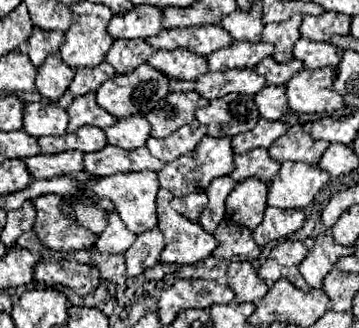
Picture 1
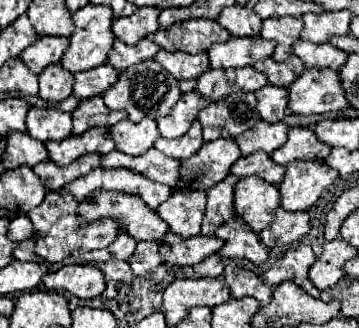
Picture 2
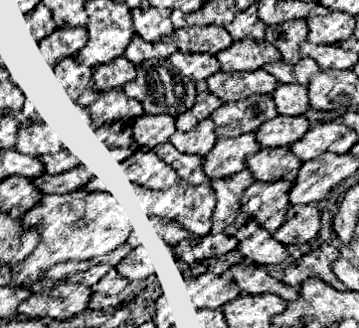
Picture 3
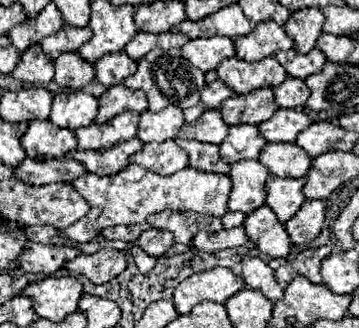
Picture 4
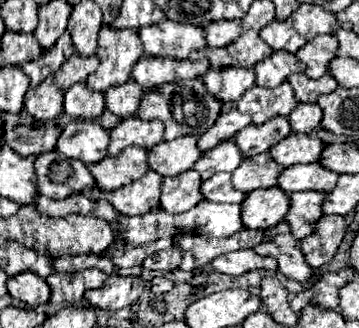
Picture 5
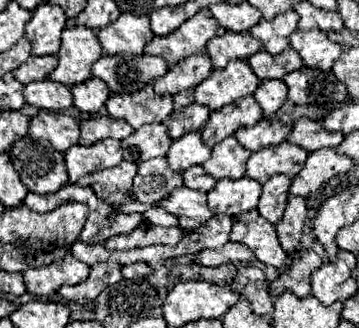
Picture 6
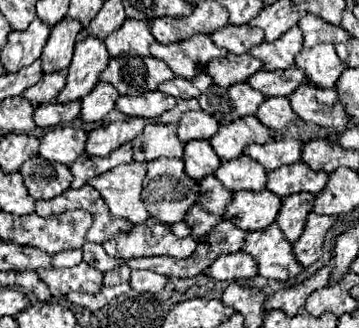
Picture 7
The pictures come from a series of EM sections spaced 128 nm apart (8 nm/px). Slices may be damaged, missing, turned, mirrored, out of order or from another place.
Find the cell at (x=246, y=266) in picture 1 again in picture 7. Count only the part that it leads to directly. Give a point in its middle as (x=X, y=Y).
(x=249, y=302)

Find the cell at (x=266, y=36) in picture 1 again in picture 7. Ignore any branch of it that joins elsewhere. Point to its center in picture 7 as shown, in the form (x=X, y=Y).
(x=278, y=56)

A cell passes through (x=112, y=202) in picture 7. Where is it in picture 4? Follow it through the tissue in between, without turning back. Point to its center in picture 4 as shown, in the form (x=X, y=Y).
(x=110, y=161)

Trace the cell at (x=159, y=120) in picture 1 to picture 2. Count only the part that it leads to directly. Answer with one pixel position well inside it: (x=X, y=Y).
(x=175, y=125)

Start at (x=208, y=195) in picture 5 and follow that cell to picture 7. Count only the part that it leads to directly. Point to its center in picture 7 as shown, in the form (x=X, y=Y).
(x=214, y=198)

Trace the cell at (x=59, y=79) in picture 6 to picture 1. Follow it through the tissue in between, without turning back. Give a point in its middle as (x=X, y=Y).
(x=87, y=41)

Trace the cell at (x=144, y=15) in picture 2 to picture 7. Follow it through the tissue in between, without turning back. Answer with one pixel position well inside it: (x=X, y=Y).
(x=132, y=36)

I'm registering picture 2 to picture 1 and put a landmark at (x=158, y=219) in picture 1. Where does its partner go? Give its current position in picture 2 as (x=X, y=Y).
(x=150, y=224)

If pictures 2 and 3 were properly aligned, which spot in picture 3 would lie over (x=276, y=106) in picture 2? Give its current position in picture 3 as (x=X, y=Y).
(x=294, y=100)

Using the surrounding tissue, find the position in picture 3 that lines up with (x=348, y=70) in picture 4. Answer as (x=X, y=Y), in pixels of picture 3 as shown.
(x=344, y=77)

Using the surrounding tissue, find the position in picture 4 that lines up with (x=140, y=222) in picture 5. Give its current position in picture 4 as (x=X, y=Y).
(x=128, y=192)

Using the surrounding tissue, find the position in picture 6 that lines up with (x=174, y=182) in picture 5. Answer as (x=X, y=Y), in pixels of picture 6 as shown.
(x=144, y=165)

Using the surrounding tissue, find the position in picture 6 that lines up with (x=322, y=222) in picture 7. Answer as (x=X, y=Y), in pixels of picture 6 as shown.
(x=304, y=206)

